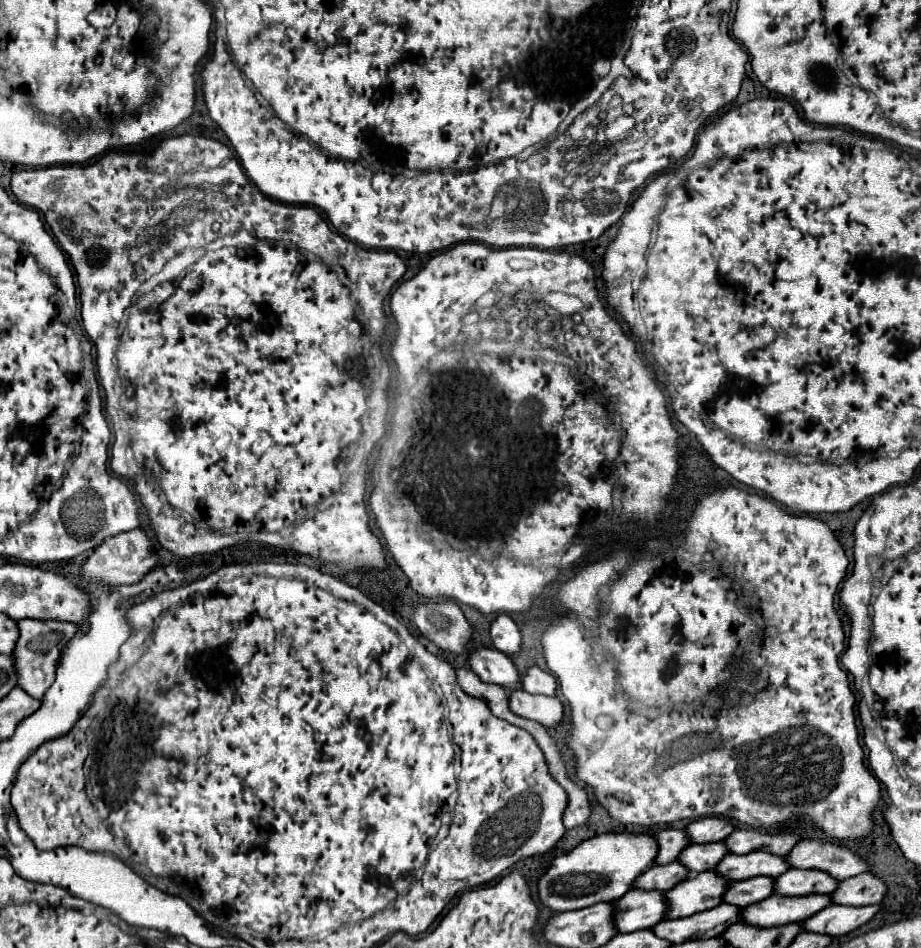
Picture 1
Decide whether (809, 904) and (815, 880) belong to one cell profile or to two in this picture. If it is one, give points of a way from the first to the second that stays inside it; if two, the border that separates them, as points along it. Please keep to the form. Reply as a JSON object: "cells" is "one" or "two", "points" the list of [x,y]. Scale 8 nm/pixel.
{"cells":"two","points":[[774,894],[783,895],[786,897],[799,897],[804,895],[811,895],[812,893],[831,894]]}

